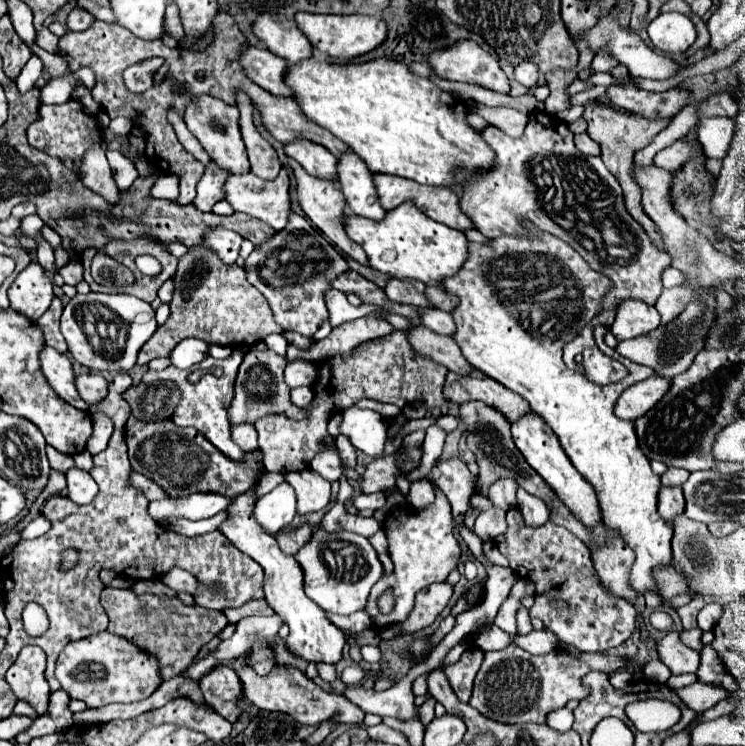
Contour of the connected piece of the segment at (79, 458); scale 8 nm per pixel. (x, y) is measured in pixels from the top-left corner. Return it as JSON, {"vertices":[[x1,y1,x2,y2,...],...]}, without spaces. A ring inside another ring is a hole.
{"vertices":[[86,449,85,451,82,451,82,453,78,453,78,455,74,455,73,458,75,466,87,472,89,472,94,466,92,455,86,451]]}

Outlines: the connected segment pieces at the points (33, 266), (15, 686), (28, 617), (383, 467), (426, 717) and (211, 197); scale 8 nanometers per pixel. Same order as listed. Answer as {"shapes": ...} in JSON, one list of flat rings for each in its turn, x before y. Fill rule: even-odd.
{"shapes":[[[30,263,12,283,8,297,12,309,18,309,20,313,36,321,52,303,54,285,38,263]],[[28,645,20,651,16,663,8,669,6,681,18,699,28,701,38,715,46,715,50,687,44,679,46,655,40,647]],[[28,603,24,609,24,629,30,635,42,635,48,629,48,617,36,603]],[[386,455,380,459,374,459,364,475,362,475,362,483,360,483,360,491,362,493,374,493,374,491,386,491,388,487,392,487,396,483,396,473,400,473,400,469,396,467,398,455]],[[428,697,424,701,424,705,420,707,420,721,422,721,422,725,428,725,434,719,434,705,436,705,436,701,432,697]],[[206,169,202,179,198,181,196,185,196,199,194,199,194,205,196,209,200,211,212,211,214,203,222,201,222,181,226,181,226,177,230,175,230,171,226,169]]]}

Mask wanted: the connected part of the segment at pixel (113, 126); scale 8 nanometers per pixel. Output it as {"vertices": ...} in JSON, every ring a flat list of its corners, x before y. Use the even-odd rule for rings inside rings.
{"vertices":[[116,117,116,119,112,119,110,121,110,125,104,129,104,141,106,143,110,143,112,139,114,139,114,135,126,135,126,133,130,133,130,129,132,129,132,125,130,125,130,121,126,121,124,117]]}

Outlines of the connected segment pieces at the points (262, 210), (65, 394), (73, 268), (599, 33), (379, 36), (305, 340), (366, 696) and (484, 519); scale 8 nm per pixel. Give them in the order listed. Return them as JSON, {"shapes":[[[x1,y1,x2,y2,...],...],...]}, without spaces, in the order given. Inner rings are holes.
{"shapes":[[[286,167,280,171,280,175,274,181,264,181,264,179,256,177,254,173,232,175,232,177,228,177,224,189,226,189,226,201,234,207,234,211,240,211,240,213,246,213,250,217,256,217,256,219,268,223,270,227,274,227,276,231,286,227,286,221,288,221,288,217,292,213,290,195,288,195,290,177,288,177]],[[44,347,42,349,42,355,40,355,40,361,42,361,42,371,44,371,50,387,64,401,68,401,76,409,88,413,90,407,86,405,86,401,82,401,82,397,78,397,78,391,76,391,76,385,74,385,74,371,72,371,70,359,66,355,58,353,56,349]],[[70,261,68,265,64,265,58,273,62,275,66,285,78,285,82,281,82,265,76,261]],[[614,7,610,11,610,15,602,17,598,21,598,25,586,33,586,39,588,39,590,47,592,47,592,51,596,53,598,49,606,47,620,63,624,63,628,67,630,75,634,75,634,77,644,77,644,79,668,79,668,77,674,77,682,67,678,63,674,63,670,57,650,49,632,29,622,29,618,25,618,19,616,19,616,9,618,7]],[[298,13,296,23,302,29,302,33,310,39,314,49,324,51,332,59,340,59,340,61,352,61,356,57,362,57,362,55,378,49,378,45,382,45,386,41,386,23,378,17]],[[282,331,282,335,286,337,286,341,294,347,300,347,300,349,310,349,310,345,314,345,314,339,312,337,302,337,298,333,290,333,290,331]],[[424,661,420,665,414,665,400,683,396,683,386,691,374,691,360,685,360,687,346,687,342,691,342,697,346,697,356,707,360,707,364,713,374,713,380,717,412,719,418,717,418,707,414,705,414,695,412,695,412,681,434,667,436,665,428,665]],[[490,507,488,511,480,513,474,525,474,533,482,539,482,541,492,541,494,537,502,535,506,531,506,519,504,519,504,511,498,507]]]}

